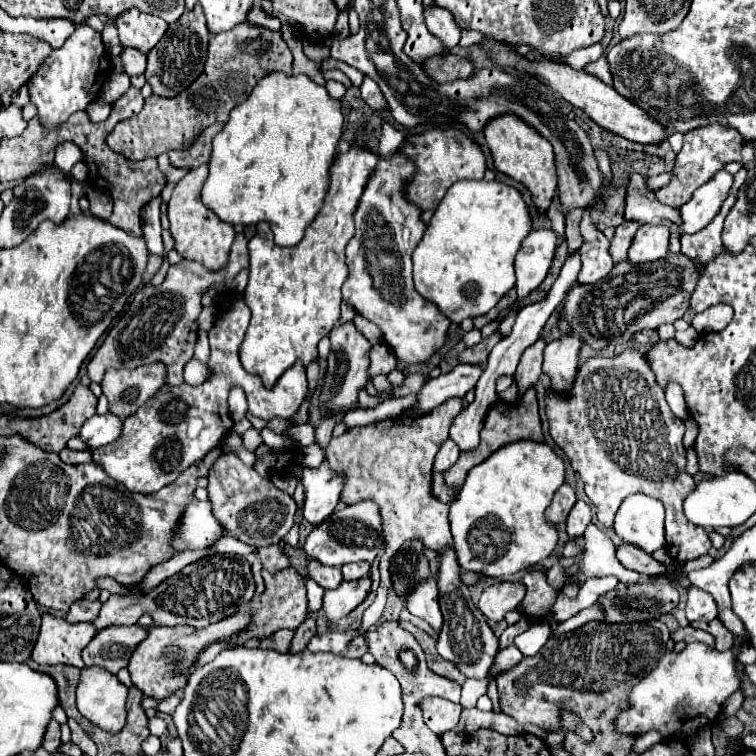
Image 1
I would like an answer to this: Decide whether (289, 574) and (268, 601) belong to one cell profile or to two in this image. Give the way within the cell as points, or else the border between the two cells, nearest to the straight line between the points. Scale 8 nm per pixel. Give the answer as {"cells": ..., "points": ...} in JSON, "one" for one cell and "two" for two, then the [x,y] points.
{"cells":"one","points":[[282,591]]}

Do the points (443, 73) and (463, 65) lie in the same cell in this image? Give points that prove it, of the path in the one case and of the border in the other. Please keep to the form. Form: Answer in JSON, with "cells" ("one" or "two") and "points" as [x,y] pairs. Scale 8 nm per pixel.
{"cells":"one","points":[[453,72]]}

